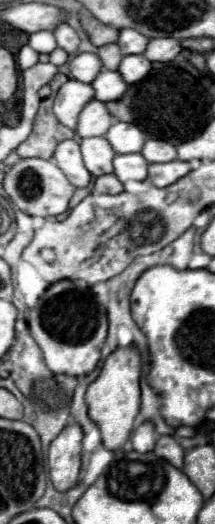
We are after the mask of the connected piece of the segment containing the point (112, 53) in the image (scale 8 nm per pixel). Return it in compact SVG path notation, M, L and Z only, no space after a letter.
M106 44L106 46L98 48L98 56L102 58L104 68L108 68L108 70L116 70L120 66L122 58L124 58L124 54L122 54L118 44Z

